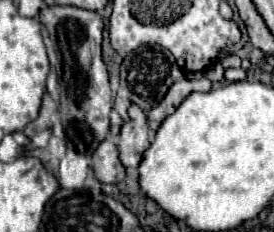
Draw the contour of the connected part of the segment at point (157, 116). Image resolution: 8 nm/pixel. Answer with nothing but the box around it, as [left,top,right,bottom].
[147,76,211,130]

